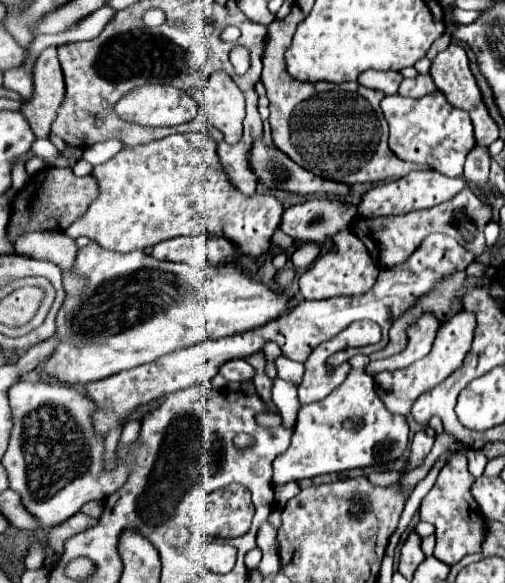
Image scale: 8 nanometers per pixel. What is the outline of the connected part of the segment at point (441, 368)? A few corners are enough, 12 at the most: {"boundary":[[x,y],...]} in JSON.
{"boundary":[[461,312],[437,332],[423,360],[375,374],[395,414],[463,364],[475,314]]}

